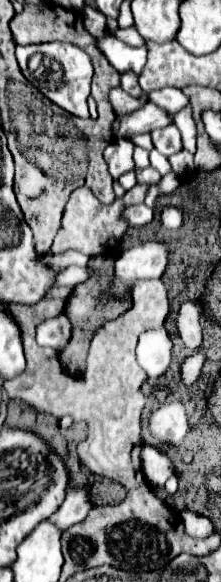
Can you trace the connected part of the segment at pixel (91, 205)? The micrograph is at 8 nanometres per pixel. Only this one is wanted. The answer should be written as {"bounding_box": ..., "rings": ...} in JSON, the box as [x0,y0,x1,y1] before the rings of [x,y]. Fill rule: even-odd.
{"bounding_box":[51,184,148,256],"rings":[[[136,184],[135,188],[125,192],[125,196],[121,200],[117,200],[111,206],[105,206],[93,196],[93,192],[89,188],[85,188],[85,186],[77,188],[67,202],[67,208],[63,214],[63,224],[61,224],[61,230],[57,232],[57,236],[53,240],[51,252],[58,254],[68,249],[75,249],[87,254],[87,256],[99,256],[99,254],[113,250],[119,244],[119,240],[123,238],[123,234],[129,230],[129,224],[123,218],[125,208],[141,204],[145,200],[147,190],[148,185]]]}

